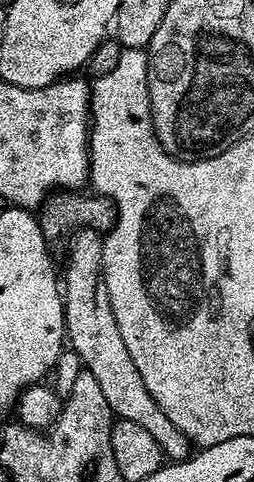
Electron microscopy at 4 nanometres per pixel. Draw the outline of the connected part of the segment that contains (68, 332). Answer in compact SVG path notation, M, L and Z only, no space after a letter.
M86 227L77 232L68 240L69 256L65 259L65 271L63 267L63 298L65 300L65 337L68 346L81 359L84 370L90 371L99 381L99 389L103 389L103 397L107 397L107 405L111 405L114 416L117 419L135 421L151 437L155 437L159 447L163 449L166 460L180 461L190 458L191 440L179 429L179 425L173 424L171 417L159 409L155 397L147 393L147 385L143 385L143 377L139 377L139 369L135 369L135 361L131 358L131 352L123 342L123 333L119 333L119 321L115 321L115 309L111 309L111 297L107 293L107 281L103 269L103 235L102 232L92 231Z

